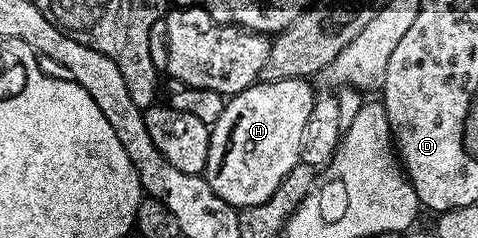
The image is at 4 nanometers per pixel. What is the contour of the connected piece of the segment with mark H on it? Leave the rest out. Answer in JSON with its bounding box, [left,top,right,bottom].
[204,79,316,210]

